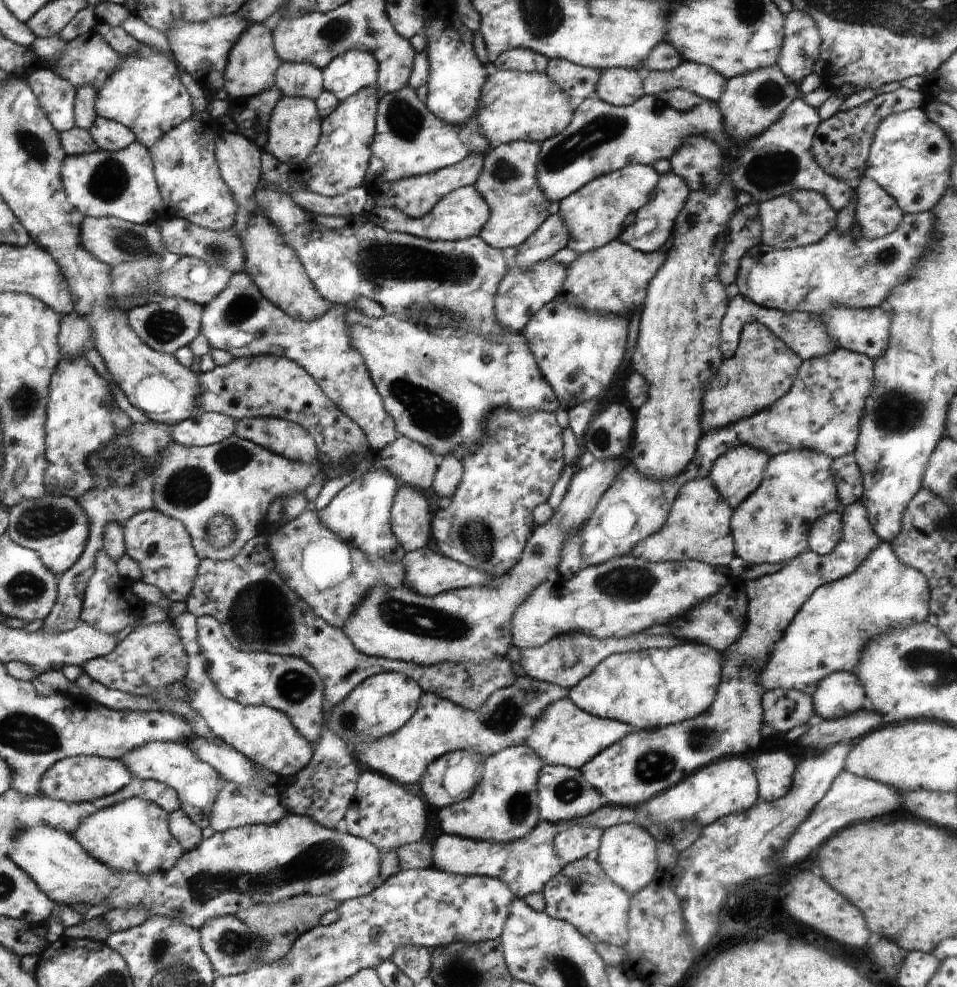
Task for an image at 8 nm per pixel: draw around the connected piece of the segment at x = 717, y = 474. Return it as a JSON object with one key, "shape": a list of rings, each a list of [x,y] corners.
{"shape":[[[736,446],[715,461],[709,477],[734,511],[759,488],[769,465],[770,457],[763,450]]]}

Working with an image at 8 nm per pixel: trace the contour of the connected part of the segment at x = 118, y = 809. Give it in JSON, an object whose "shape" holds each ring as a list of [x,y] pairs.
{"shape":[[[136,797],[86,818],[82,828],[73,835],[92,856],[108,864],[112,870],[150,876],[172,870],[187,852],[172,834],[171,824],[170,813],[163,806],[156,801]]]}

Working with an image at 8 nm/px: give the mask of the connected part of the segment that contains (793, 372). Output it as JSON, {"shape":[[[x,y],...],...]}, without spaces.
{"shape":[[[748,322],[739,338],[738,352],[722,361],[704,393],[703,434],[723,430],[742,418],[754,416],[784,396],[796,380],[802,361],[790,347],[760,322]]]}

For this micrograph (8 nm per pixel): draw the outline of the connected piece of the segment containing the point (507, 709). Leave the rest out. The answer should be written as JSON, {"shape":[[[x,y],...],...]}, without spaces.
{"shape":[[[517,676],[510,688],[496,690],[480,708],[470,710],[450,702],[439,695],[422,693],[414,716],[394,734],[384,740],[364,740],[351,747],[367,770],[396,779],[400,784],[416,788],[424,778],[431,762],[454,751],[470,751],[487,759],[508,747],[524,745],[532,734],[531,727],[552,702],[568,697],[566,688]]]}

